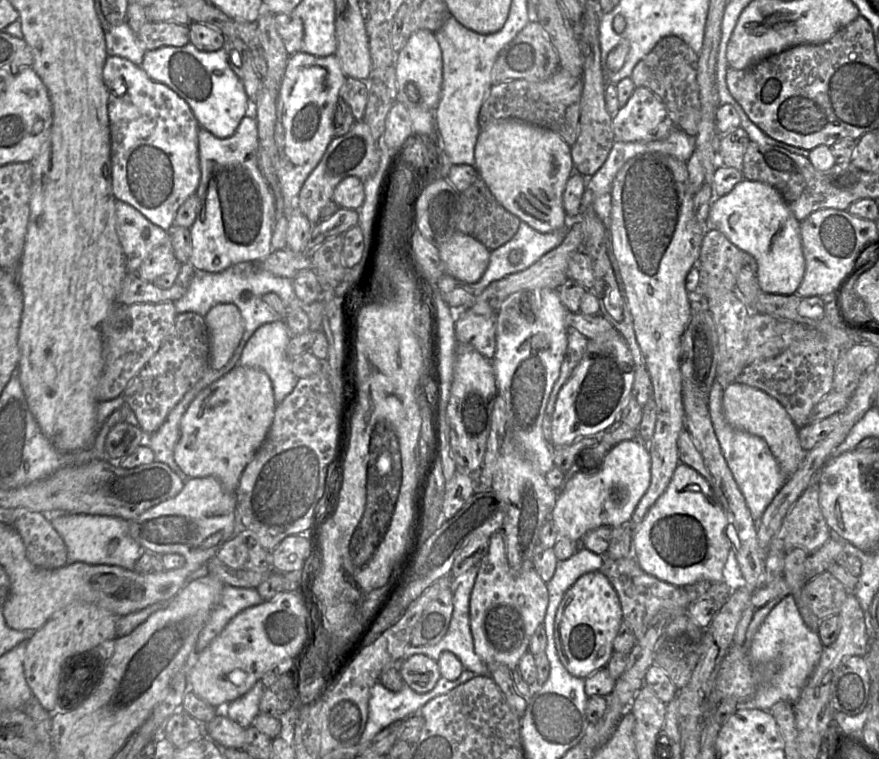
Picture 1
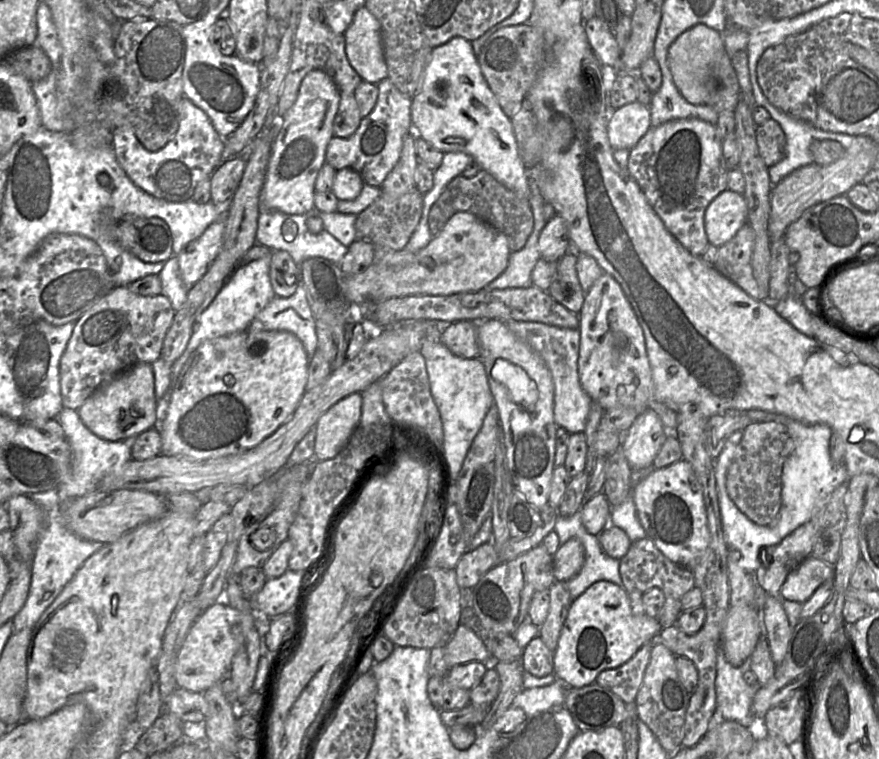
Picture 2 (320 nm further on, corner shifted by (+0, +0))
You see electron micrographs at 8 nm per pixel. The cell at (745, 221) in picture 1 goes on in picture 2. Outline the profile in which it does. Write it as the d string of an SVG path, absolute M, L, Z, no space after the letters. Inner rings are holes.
M722 191L707 206L704 229L708 243L720 247L730 241L747 223L747 205L742 194Z

